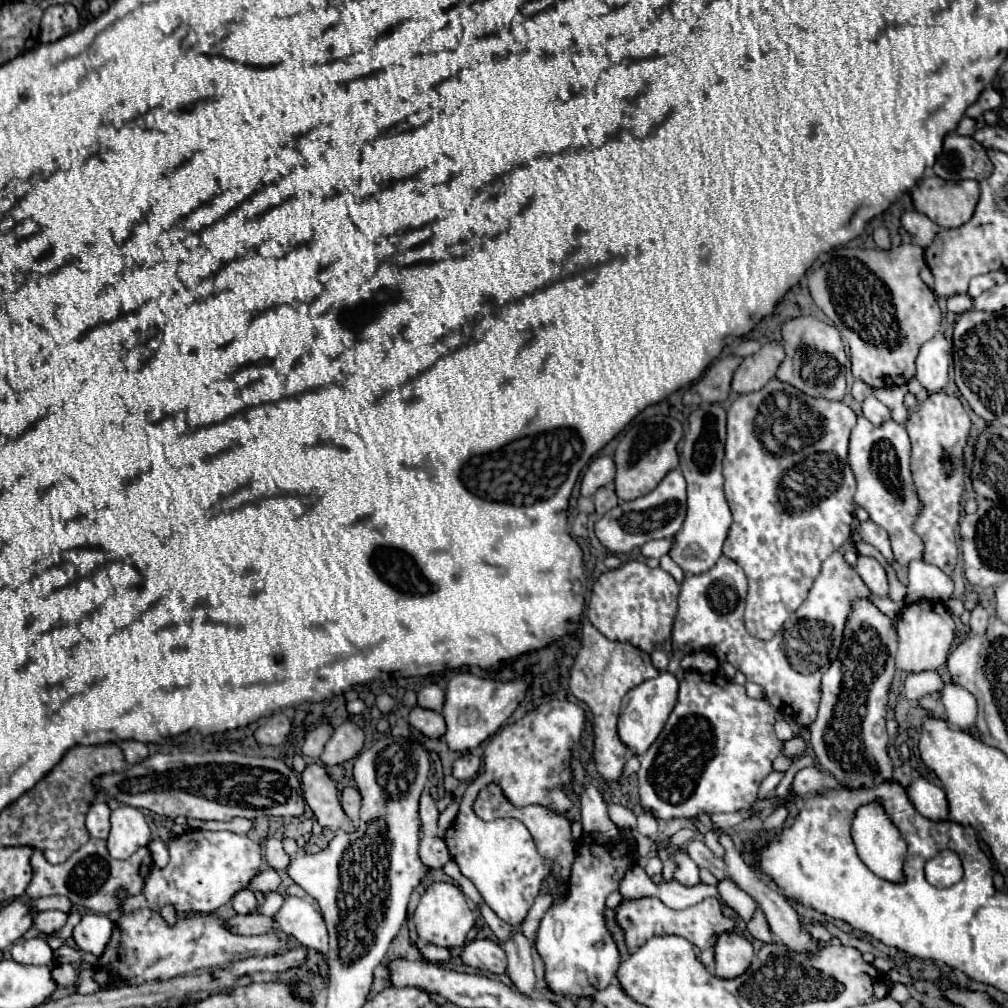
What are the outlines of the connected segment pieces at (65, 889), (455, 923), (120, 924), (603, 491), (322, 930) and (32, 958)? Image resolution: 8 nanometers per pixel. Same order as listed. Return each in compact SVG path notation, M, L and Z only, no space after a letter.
M89 838L85 846L81 846L77 852L73 852L65 862L61 864L49 864L43 852L33 850L31 856L31 868L33 868L33 878L27 886L27 894L31 898L41 898L41 896L53 896L53 894L63 894L67 896L75 906L89 908L97 914L109 914L119 908L119 890L127 890L129 894L139 894L145 882L145 876L149 874L153 866L151 852L147 846L139 848L131 858L127 860L115 860L107 852L105 840L99 838Z
M433 882L431 886L427 886L425 894L421 896L419 906L413 914L413 922L415 922L417 934L425 942L431 942L431 944L443 946L443 948L461 948L465 944L467 932L475 924L475 912L467 906L463 892L455 884Z
M143 908L133 914L119 916L113 936L101 954L101 966L121 978L119 986L125 984L123 978L131 978L129 984L139 986L149 980L169 980L195 970L225 966L233 960L243 960L249 956L269 956L281 952L285 946L287 940L281 932L269 932L261 936L231 934L227 922L217 914L183 916L177 918L175 926L167 926L161 914Z
M603 486L603 488L599 488L597 492L595 492L595 496L593 496L593 502L595 502L595 512L599 514L599 516L603 516L603 514L607 514L611 508L615 508L617 506L617 494L615 494L615 490L611 488L611 486Z
M287 896L271 922L287 936L297 938L303 946L327 952L327 928L323 916L313 908L311 900Z
M29 938L29 940L15 942L11 946L11 956L19 964L39 966L39 964L53 964L55 962L51 946L41 938Z

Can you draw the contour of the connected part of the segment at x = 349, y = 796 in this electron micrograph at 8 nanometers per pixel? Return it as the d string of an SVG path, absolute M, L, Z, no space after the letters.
M345 788L341 792L341 806L351 820L359 820L359 792L355 788Z

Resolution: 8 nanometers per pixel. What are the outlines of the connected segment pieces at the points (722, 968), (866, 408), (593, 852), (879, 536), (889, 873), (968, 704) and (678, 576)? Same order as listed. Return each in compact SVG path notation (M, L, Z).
M721 932L715 944L715 974L719 978L735 978L741 976L751 960L753 944L749 938L733 932Z
M875 396L865 398L865 402L863 402L863 414L865 414L865 418L867 418L869 422L873 422L875 426L879 426L879 424L883 424L883 422L887 422L887 420L891 418L889 408L887 408L885 404L881 404Z
M623 840L615 846L581 844L569 878L565 898L559 902L559 918L551 918L551 908L541 918L535 948L545 968L545 982L553 994L587 998L609 986L621 964L621 954L605 922L605 900L617 890L625 872L633 866L633 854Z
M865 520L865 522L859 524L859 534L861 534L863 542L871 544L873 548L877 548L877 550L885 556L885 560L887 560L889 564L895 562L895 560L893 560L893 552L891 552L891 544L889 544L889 536L887 536L887 532L885 532L883 528L879 528L879 526L877 526L875 522L871 522L871 520Z
M873 802L873 804L867 804L867 806L861 806L857 812L855 812L855 820L853 820L853 840L855 840L855 846L857 846L857 852L859 852L859 858L883 880L889 880L889 882L899 882L903 880L903 860L905 860L905 854L907 854L907 848L905 848L905 842L901 838L901 832L899 828L893 824L893 820L885 814L883 806L879 802Z
M947 684L941 692L947 722L961 730L969 730L977 717L977 702L974 696L959 684Z
M665 554L663 558L661 558L661 568L665 570L665 572L669 572L677 582L681 582L683 578L685 578L685 574L683 574L683 570L671 560L671 556L669 554Z

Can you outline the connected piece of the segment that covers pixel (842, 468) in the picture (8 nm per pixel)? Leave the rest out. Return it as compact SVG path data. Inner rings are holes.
M771 378L759 392L735 398L727 410L723 476L727 474L725 498L733 512L733 524L723 554L747 574L749 596L745 626L755 638L771 640L781 630L783 622L807 598L823 560L851 536L855 476L847 462L847 448L855 420L855 412L845 402L811 398L777 378Z

